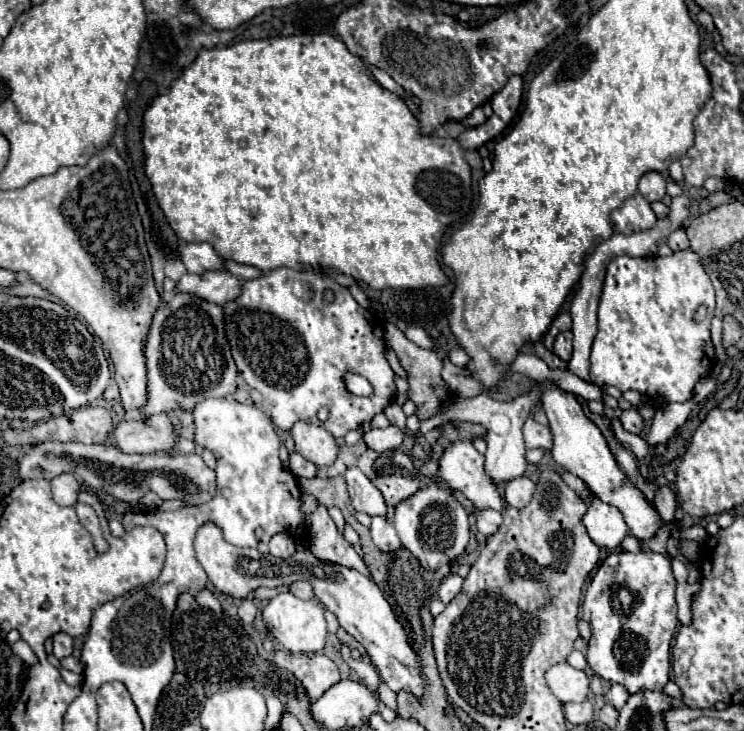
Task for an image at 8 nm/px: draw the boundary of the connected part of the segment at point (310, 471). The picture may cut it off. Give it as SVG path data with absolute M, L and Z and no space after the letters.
M297 452L291 454L289 458L289 464L291 464L291 472L301 476L301 478L315 478L317 476L317 466L309 460L305 460L303 456L299 456Z

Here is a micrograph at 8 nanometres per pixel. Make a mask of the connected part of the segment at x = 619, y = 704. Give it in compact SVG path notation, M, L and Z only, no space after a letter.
M613 684L611 686L611 690L609 690L609 704L613 704L617 710L621 710L627 698L629 698L629 692L625 692L625 688L621 688L621 684Z

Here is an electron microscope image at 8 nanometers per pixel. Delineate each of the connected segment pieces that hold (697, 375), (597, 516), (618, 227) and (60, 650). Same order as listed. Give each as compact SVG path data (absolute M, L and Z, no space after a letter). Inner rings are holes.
M681 250L665 258L617 256L607 266L599 298L599 312L597 312L599 332L591 348L591 380L597 386L611 384L623 392L637 390L643 396L655 400L657 406L689 400L693 396L693 386L701 378L709 376L711 368L715 366L715 348L709 336L713 310L715 310L715 290L695 252ZM701 304L707 308L707 318L703 322L695 322L693 314Z
M599 498L591 500L587 514L583 516L583 522L587 526L591 540L599 548L613 550L629 534L629 528L625 524L621 512L615 506L601 502Z
M635 194L629 200L625 200L621 208L611 212L611 222L613 222L615 232L629 236L629 234L653 228L657 222L657 216L653 214L645 198L641 194Z
M57 632L53 636L53 654L61 660L73 652L73 638L65 632Z

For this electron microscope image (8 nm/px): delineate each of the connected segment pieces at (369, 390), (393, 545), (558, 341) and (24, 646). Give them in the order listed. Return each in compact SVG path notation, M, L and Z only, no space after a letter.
M347 372L343 376L343 382L345 382L345 388L351 394L357 394L357 396L371 396L373 394L373 386L369 384L369 380L359 376L359 374L355 374L355 372Z
M373 516L369 530L371 530L371 538L379 550L395 552L401 546L393 524L385 516Z
M563 332L555 338L553 354L557 354L563 362L569 362L569 358L573 354L573 334L571 332Z
M19 640L19 642L15 642L11 648L13 648L13 652L15 652L15 654L25 662L25 664L29 664L29 666L37 664L37 656L35 656L35 652L31 650L31 646L29 646L27 642Z

